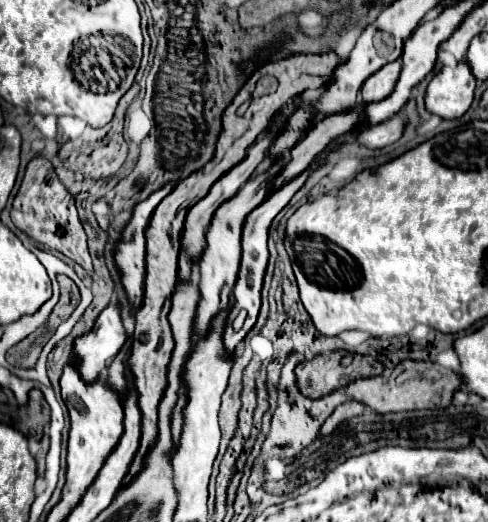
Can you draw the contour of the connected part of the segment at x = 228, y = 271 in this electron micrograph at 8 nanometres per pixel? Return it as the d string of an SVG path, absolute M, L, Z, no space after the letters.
M288 152L282 154L280 158L276 158L272 164L268 164L262 172L256 172L254 176L250 176L250 180L236 192L236 196L232 196L230 200L222 202L218 206L218 210L214 212L214 218L210 220L208 228L206 228L206 248L202 250L198 268L200 268L200 292L202 292L202 300L198 304L198 312L196 312L196 322L194 322L194 340L198 336L202 336L208 328L208 322L212 320L212 316L226 308L228 298L232 294L232 288L236 284L236 276L238 276L238 266L240 266L240 236L242 236L242 224L244 218L248 216L248 212L252 212L260 202L264 202L268 198L268 192L272 190L274 178L278 176L278 172L282 172L282 168L286 166L286 162L290 160Z

